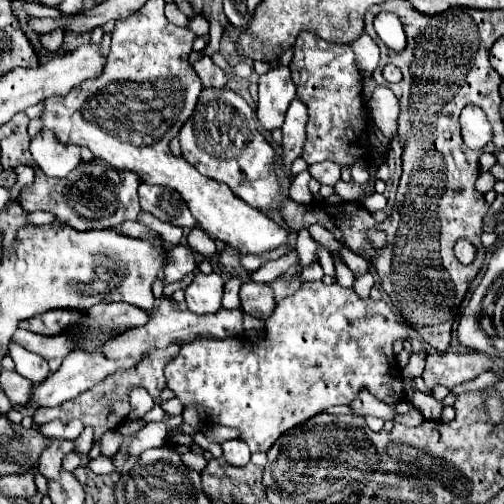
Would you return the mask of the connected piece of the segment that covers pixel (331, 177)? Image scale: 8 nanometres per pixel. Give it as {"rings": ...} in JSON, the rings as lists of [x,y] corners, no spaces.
{"rings":[[[321,161],[321,163],[313,163],[309,165],[309,173],[323,185],[331,185],[335,187],[337,181],[341,181],[341,167],[335,165],[333,161]]]}

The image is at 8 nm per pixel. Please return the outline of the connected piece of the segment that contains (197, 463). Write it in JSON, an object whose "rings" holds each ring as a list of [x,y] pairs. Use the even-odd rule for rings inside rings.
{"rings":[[[185,453],[185,455],[181,455],[181,461],[183,461],[185,467],[189,467],[189,469],[193,469],[197,473],[201,473],[203,467],[207,465],[207,459],[201,453]]]}

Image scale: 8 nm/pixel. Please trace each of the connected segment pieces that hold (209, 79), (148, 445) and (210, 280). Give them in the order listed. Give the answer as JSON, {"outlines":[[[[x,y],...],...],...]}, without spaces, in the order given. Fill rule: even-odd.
{"outlines":[[[[203,57],[199,59],[193,69],[197,71],[199,79],[203,81],[203,87],[211,87],[211,89],[225,89],[227,87],[227,73],[223,69],[219,69],[211,57]]],[[[147,423],[133,439],[133,445],[129,447],[129,455],[141,455],[147,449],[163,447],[165,443],[167,443],[167,425],[165,423]]],[[[219,273],[195,275],[193,283],[185,289],[187,309],[195,315],[209,315],[221,309],[223,299],[223,277]]]]}

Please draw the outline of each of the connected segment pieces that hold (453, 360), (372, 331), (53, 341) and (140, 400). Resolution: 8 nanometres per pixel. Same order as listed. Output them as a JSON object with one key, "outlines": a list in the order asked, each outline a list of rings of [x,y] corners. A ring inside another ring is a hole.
{"outlines":[[[[479,351],[431,353],[425,361],[423,380],[430,390],[435,385],[445,385],[451,390],[451,387],[471,381],[477,375],[491,371],[493,367],[495,367],[495,359]]],[[[309,281],[303,283],[299,287],[297,293],[293,293],[291,297],[285,297],[277,303],[273,315],[265,321],[265,335],[259,341],[251,341],[251,339],[197,339],[191,343],[181,345],[179,355],[169,361],[169,365],[165,367],[165,379],[167,379],[167,387],[175,393],[175,397],[183,403],[183,407],[193,407],[199,411],[199,417],[203,423],[207,425],[223,425],[223,427],[231,427],[239,431],[239,439],[245,441],[251,449],[251,453],[267,453],[271,449],[271,445],[289,429],[301,425],[303,421],[323,413],[329,407],[335,405],[349,405],[363,389],[367,389],[371,395],[375,395],[379,401],[383,403],[399,403],[403,399],[403,377],[401,377],[401,369],[397,365],[395,353],[393,353],[393,341],[407,337],[405,331],[404,319],[400,314],[396,313],[385,301],[373,301],[371,297],[363,299],[355,293],[353,287],[341,287],[339,283],[333,285],[325,285],[323,281]]],[[[21,327],[13,333],[11,343],[17,343],[17,345],[41,355],[43,359],[65,357],[73,349],[73,341],[69,341],[69,337],[63,337],[63,333],[45,337],[45,335],[37,335],[37,333],[21,329]]],[[[141,385],[133,387],[129,393],[129,403],[131,403],[131,417],[127,417],[127,421],[141,421],[141,415],[145,415],[147,411],[153,409],[153,397],[147,393],[147,389],[143,389]]]]}

